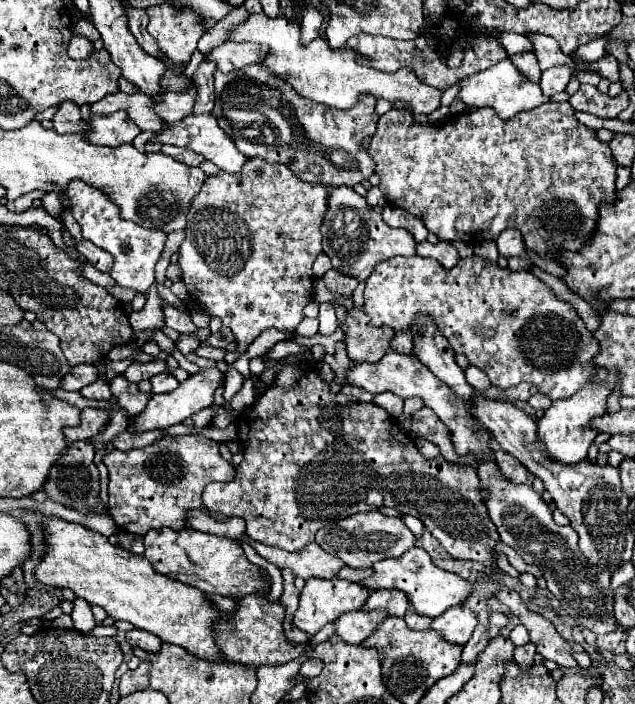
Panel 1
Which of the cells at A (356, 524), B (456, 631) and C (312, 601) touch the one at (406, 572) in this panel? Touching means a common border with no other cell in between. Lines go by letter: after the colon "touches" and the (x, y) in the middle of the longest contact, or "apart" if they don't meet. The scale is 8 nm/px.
A: touches (394, 557)
B: touches (446, 609)
C: touches (364, 587)

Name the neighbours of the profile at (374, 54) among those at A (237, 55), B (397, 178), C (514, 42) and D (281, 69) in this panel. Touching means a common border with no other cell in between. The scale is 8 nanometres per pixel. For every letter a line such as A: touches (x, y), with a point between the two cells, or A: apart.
A: apart
B: apart
C: touches (502, 45)
D: touches (392, 71)

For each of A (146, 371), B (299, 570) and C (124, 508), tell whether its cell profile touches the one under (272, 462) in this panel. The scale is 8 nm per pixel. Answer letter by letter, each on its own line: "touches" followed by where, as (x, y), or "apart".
A: apart
B: touches (280, 547)
C: touches (216, 481)

